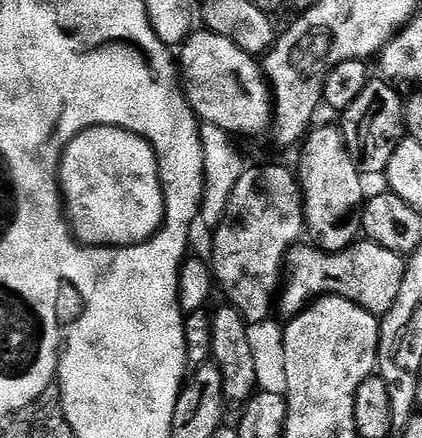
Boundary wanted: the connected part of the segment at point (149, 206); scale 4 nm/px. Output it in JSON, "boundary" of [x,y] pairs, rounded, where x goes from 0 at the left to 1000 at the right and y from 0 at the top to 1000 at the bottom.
{"boundary":[[[216,288],[175,320],[161,322],[147,363],[147,395],[128,411],[140,457],[135,482],[147,505],[178,511],[204,493],[227,525],[237,525],[235,550],[263,555],[265,534],[294,525],[301,559],[325,562],[346,546],[360,543],[389,518],[391,459],[384,457],[370,397],[365,397],[365,361],[355,326],[308,297],[280,288]]]}

